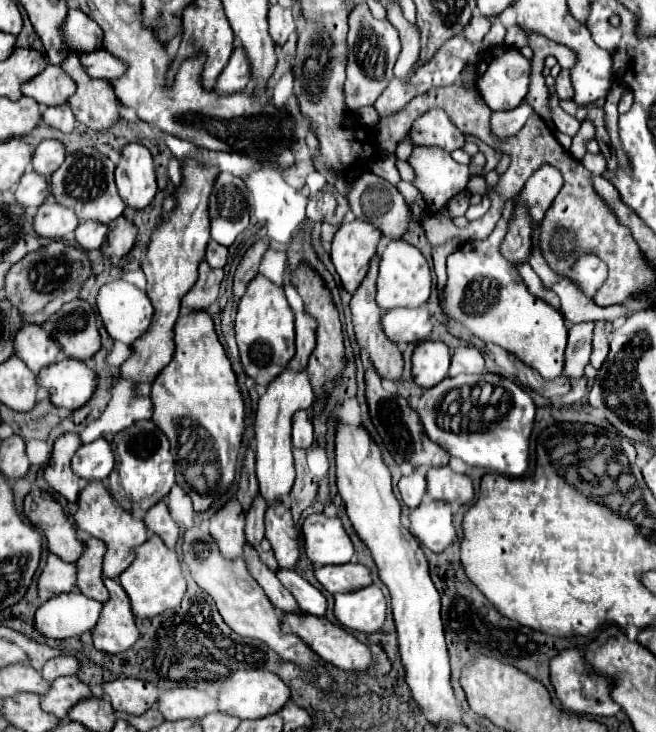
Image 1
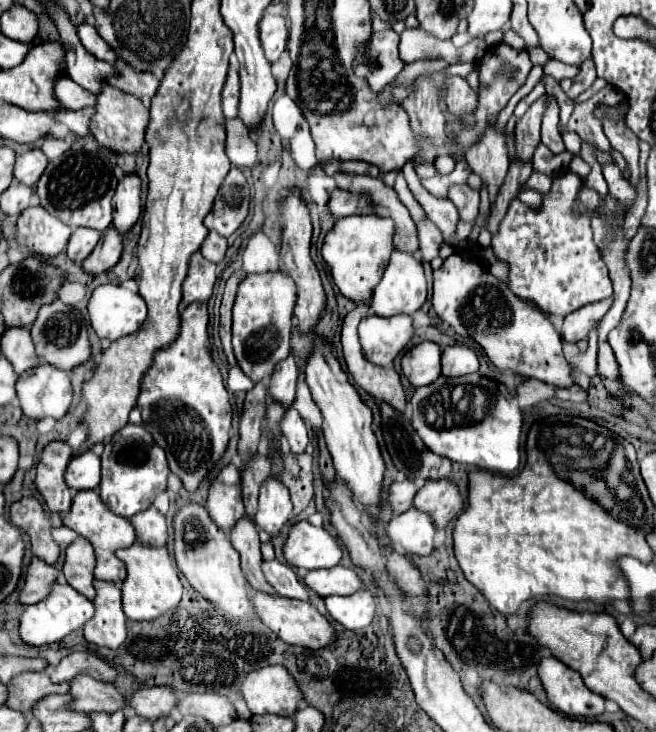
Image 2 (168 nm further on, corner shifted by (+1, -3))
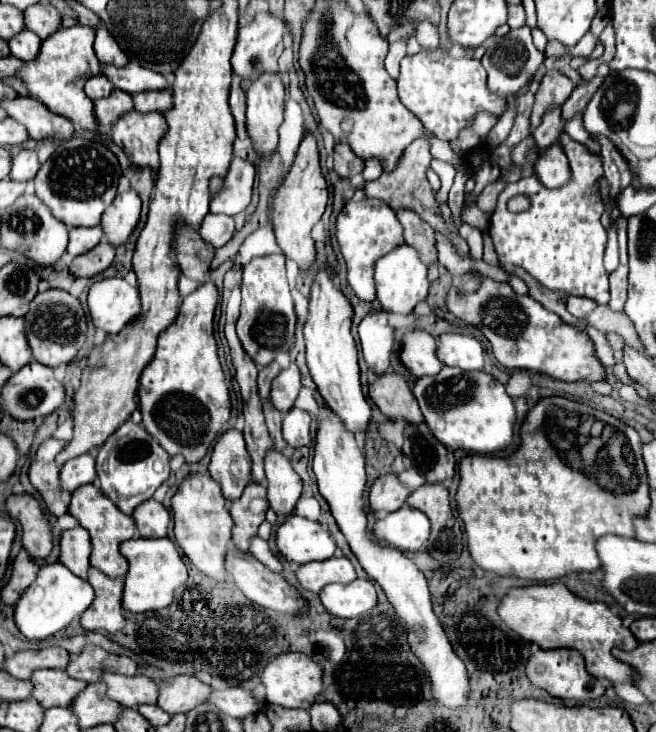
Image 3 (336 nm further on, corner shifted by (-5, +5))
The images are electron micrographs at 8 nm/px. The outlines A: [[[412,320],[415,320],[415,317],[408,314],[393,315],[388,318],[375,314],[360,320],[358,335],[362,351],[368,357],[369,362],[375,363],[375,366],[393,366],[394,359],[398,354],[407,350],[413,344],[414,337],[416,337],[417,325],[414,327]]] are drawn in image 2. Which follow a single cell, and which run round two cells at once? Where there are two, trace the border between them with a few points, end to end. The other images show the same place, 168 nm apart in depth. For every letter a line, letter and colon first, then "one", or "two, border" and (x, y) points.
A: one

